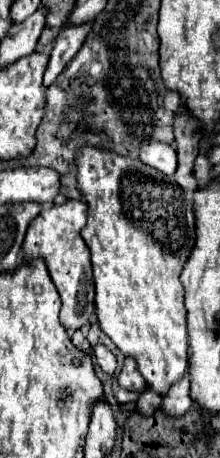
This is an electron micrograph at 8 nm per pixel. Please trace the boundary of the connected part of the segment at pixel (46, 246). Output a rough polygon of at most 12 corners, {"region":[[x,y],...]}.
{"region":[[86,203],[44,209],[24,261],[44,259],[66,331],[94,315]]}

